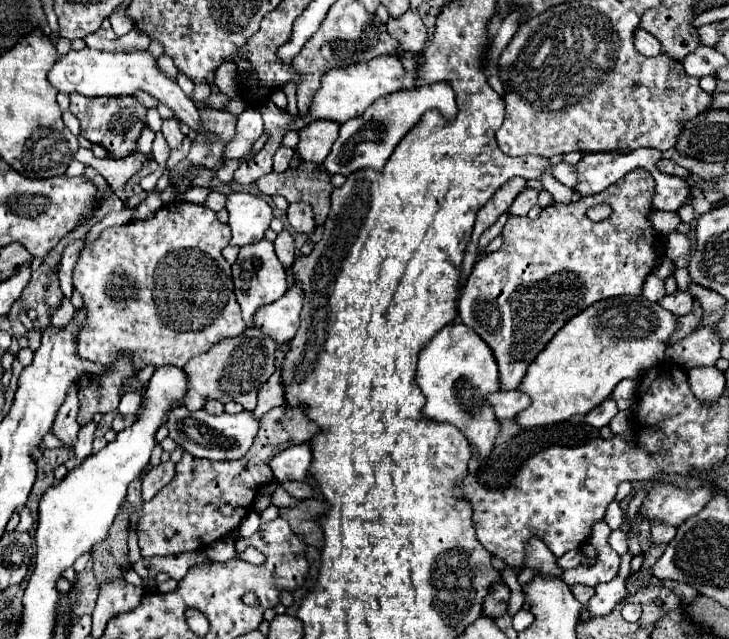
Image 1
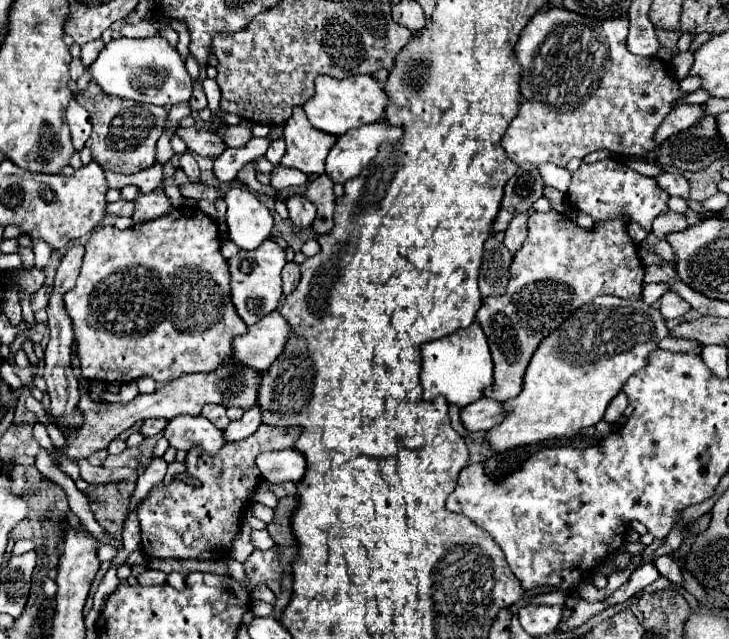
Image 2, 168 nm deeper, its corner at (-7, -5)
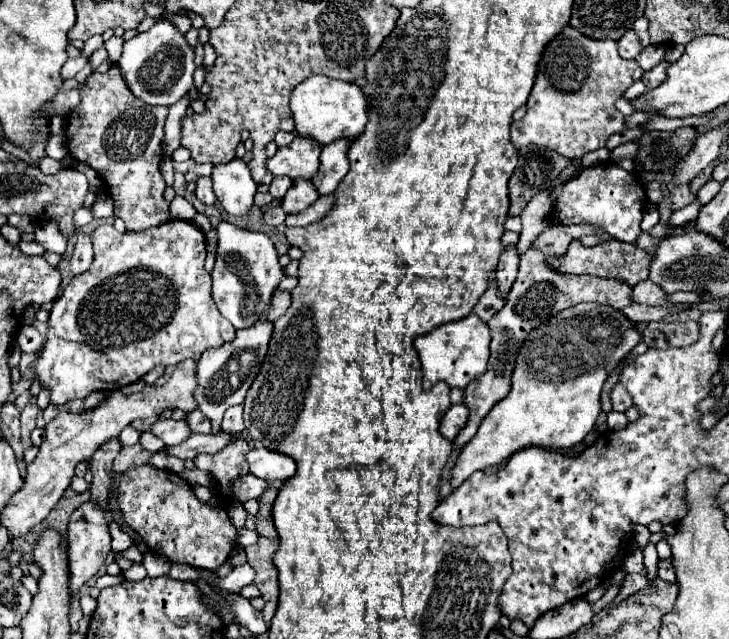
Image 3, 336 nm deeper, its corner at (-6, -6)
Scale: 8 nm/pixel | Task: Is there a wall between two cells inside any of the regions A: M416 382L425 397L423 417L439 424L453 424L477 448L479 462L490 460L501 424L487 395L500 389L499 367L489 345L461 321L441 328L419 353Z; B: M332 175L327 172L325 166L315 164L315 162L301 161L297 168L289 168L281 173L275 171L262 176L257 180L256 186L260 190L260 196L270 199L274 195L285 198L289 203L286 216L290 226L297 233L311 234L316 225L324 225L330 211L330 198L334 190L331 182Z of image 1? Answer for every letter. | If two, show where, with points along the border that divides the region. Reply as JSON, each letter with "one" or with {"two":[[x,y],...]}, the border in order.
{"A":"one","B":{"two":[[290,203],[305,201],[312,208],[316,224]]}}

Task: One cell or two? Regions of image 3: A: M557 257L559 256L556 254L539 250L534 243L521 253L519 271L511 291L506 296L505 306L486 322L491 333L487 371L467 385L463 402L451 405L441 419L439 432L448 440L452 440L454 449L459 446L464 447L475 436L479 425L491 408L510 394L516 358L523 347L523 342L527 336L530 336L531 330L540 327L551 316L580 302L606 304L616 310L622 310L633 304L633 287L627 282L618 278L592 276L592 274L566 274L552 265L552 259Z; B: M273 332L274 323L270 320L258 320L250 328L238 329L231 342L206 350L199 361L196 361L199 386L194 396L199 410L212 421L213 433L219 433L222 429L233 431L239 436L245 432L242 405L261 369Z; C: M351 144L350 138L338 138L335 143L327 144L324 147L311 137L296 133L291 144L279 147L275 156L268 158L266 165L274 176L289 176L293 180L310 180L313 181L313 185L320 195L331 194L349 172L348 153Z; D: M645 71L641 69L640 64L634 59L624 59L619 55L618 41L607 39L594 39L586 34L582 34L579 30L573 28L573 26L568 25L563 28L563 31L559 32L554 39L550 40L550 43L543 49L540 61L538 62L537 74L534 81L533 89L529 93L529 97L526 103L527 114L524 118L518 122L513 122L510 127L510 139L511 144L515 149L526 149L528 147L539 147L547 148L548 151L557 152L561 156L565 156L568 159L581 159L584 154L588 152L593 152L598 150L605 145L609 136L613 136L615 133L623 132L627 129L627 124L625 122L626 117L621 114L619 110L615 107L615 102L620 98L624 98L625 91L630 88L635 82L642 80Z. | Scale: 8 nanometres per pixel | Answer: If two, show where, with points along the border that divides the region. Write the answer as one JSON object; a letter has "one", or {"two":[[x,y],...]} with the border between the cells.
{"A":{"two":[[462,402],[468,409],[468,417],[466,424],[452,441]]},"B":{"two":[[241,405],[231,405],[224,412],[220,424],[222,428]]},"C":{"two":[[324,147],[319,154],[319,168],[313,181]]},"D":"one"}

